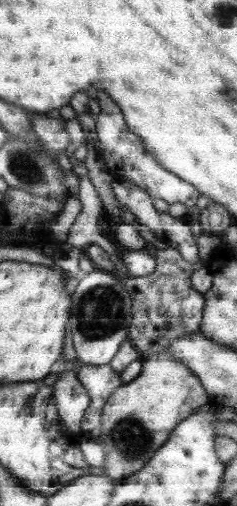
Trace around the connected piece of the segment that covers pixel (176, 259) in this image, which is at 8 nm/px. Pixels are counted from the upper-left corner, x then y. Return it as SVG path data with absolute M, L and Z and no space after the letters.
M171 246L166 250L158 250L155 258L157 268L154 273L140 277L128 276L124 280L124 286L134 301L128 339L139 349L143 357L164 352L175 339L200 332L206 307L206 297L196 291L192 283L197 265L186 261L183 255Z

